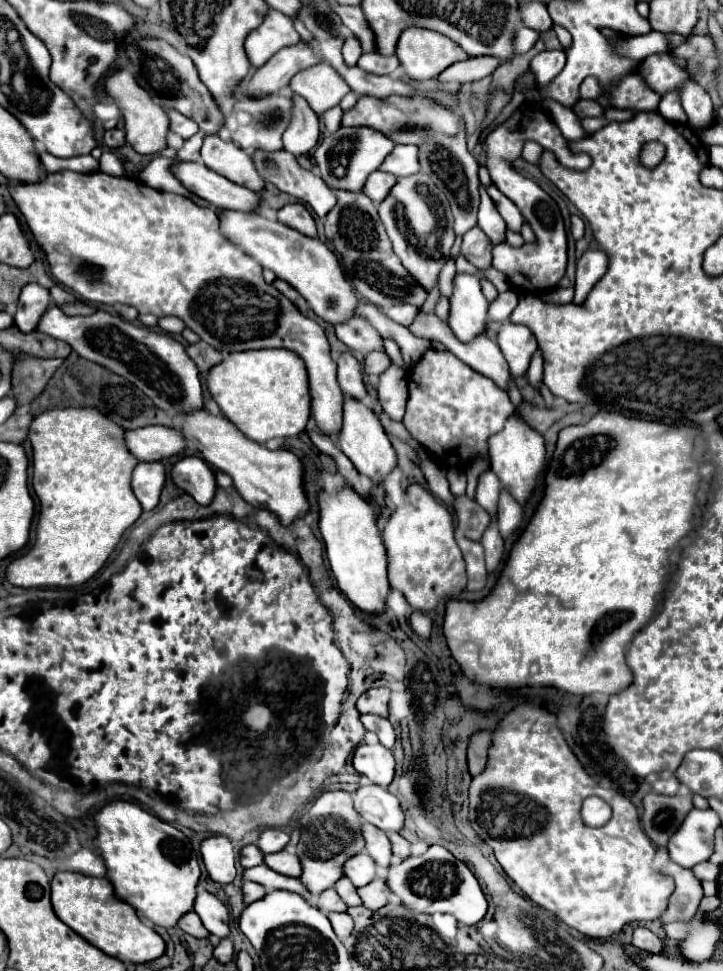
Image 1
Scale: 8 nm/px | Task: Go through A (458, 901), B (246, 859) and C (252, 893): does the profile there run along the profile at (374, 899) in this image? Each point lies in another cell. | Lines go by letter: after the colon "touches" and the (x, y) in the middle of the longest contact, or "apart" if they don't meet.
A: touches (388, 887)
B: apart
C: apart

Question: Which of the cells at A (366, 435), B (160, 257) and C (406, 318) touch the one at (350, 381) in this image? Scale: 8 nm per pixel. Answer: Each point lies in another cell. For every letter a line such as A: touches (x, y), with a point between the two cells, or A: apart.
A: touches (353, 397)
B: touches (337, 378)
C: apart

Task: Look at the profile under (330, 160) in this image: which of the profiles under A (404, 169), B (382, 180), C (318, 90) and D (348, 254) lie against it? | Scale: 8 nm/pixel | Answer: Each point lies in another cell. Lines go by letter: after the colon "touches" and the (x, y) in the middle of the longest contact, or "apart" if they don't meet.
A: touches (386, 156)
B: touches (366, 178)
C: apart
D: touches (346, 189)

